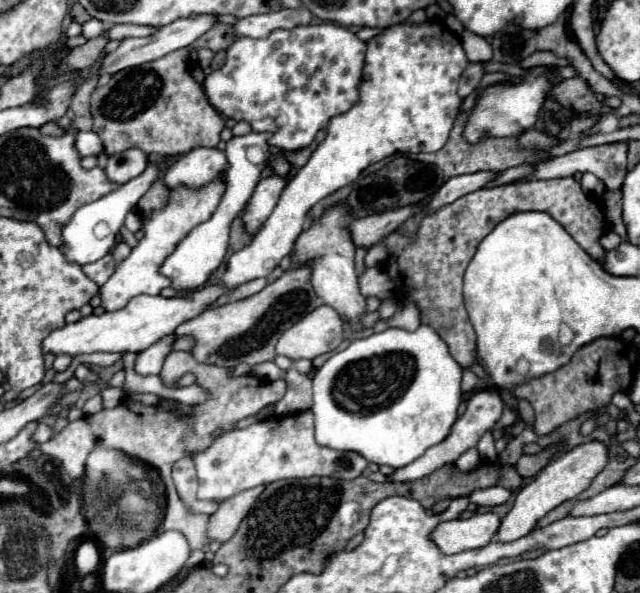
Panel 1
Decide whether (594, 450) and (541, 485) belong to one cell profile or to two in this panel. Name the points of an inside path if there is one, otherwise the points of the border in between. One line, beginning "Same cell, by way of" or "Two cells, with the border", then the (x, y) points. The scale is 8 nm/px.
Same cell, by way of (573, 479)

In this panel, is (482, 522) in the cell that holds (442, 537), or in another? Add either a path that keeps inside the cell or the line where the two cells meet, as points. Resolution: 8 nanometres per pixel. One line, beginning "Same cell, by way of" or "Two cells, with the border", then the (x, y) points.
Same cell, by way of (461, 527)

